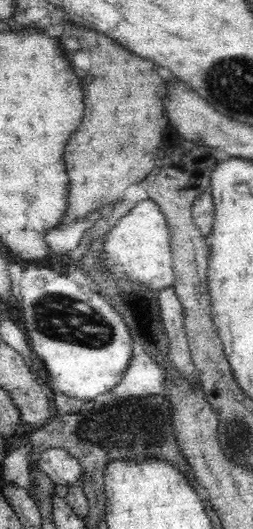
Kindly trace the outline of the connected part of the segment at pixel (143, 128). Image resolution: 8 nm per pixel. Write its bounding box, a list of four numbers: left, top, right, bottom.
[57,19,169,223]

